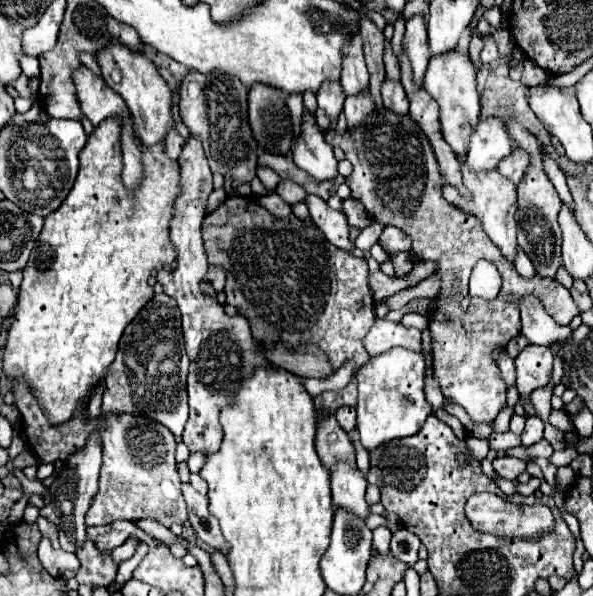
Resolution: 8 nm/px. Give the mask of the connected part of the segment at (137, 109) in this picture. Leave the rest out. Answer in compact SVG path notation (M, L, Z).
M115 40L107 48L103 48L103 52L99 52L97 62L103 70L103 80L107 82L107 86L125 100L133 118L135 134L141 140L141 144L143 146L161 144L173 126L171 116L173 92L167 86L167 82L159 76L155 64L147 60L143 54L131 52L129 48L123 48L123 44L115 44Z

